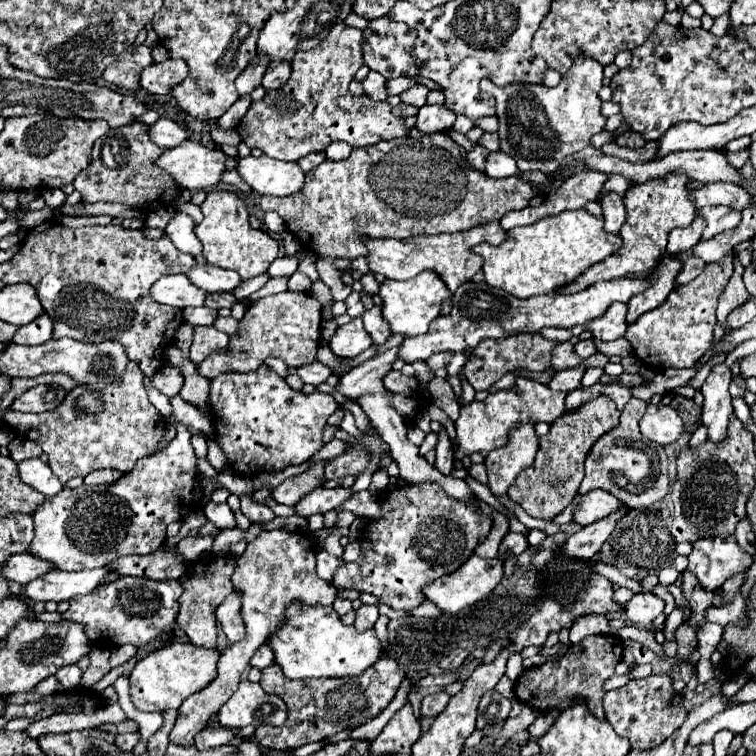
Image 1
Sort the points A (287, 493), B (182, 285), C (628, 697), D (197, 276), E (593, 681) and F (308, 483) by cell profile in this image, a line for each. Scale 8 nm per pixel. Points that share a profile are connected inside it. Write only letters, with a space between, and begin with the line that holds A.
A F
B
C
D
E

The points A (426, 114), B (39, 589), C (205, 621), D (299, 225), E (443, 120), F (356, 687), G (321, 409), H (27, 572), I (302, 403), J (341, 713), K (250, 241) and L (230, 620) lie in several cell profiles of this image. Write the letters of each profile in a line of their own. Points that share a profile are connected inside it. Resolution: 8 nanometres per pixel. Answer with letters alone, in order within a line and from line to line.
A E
B
C
D
F J
G I
H
K
L

